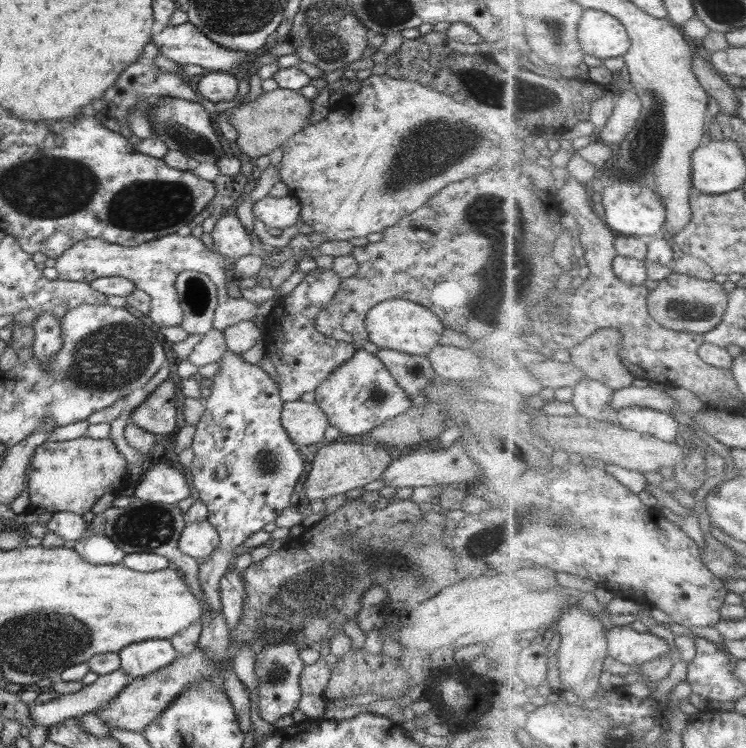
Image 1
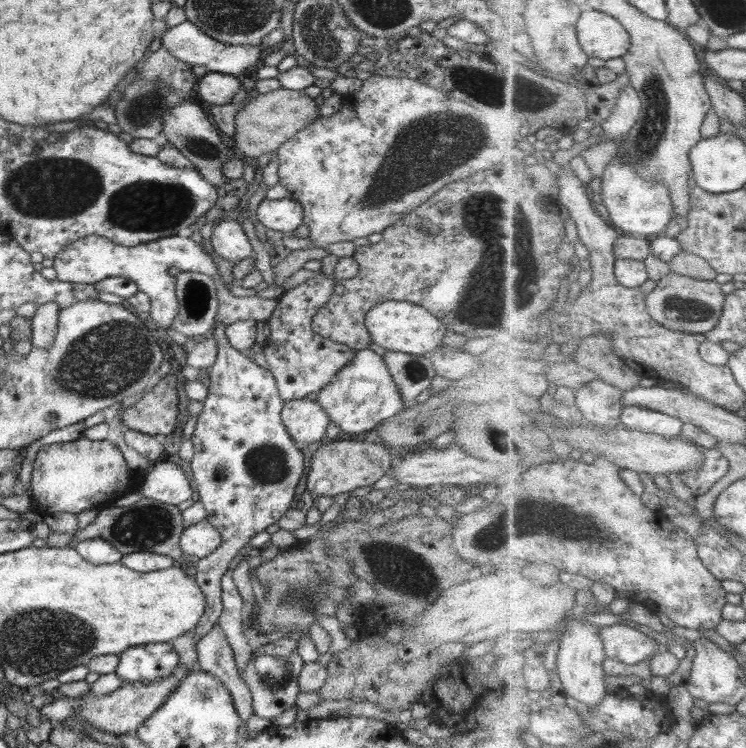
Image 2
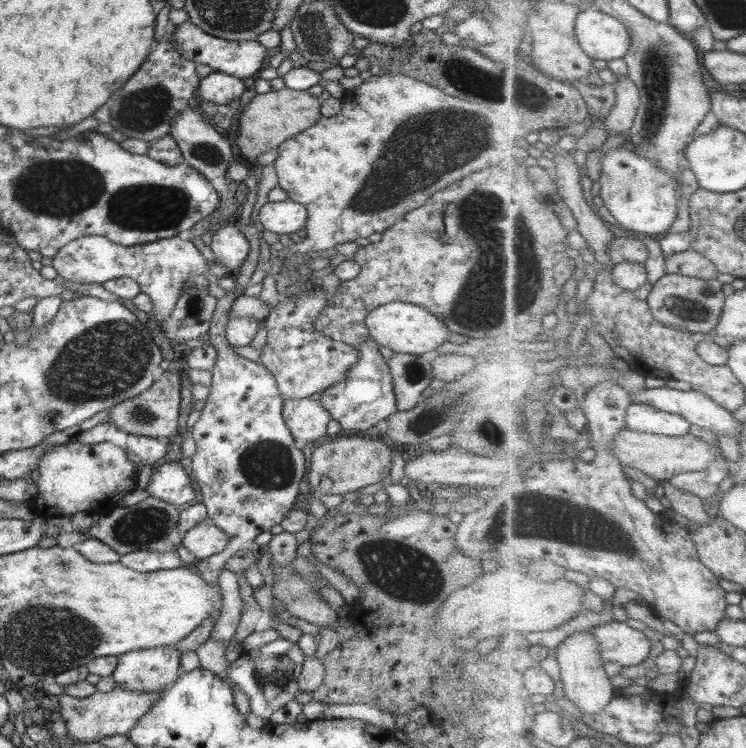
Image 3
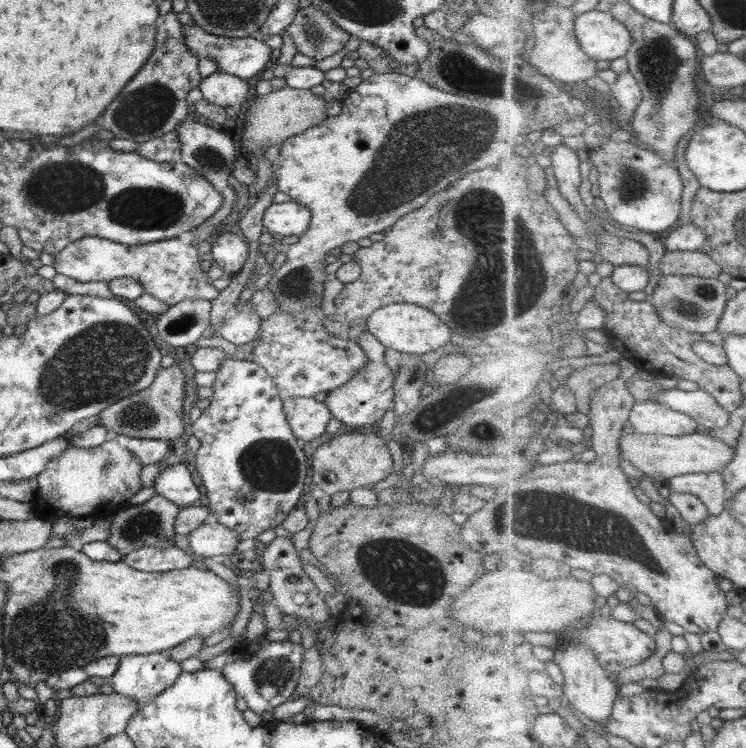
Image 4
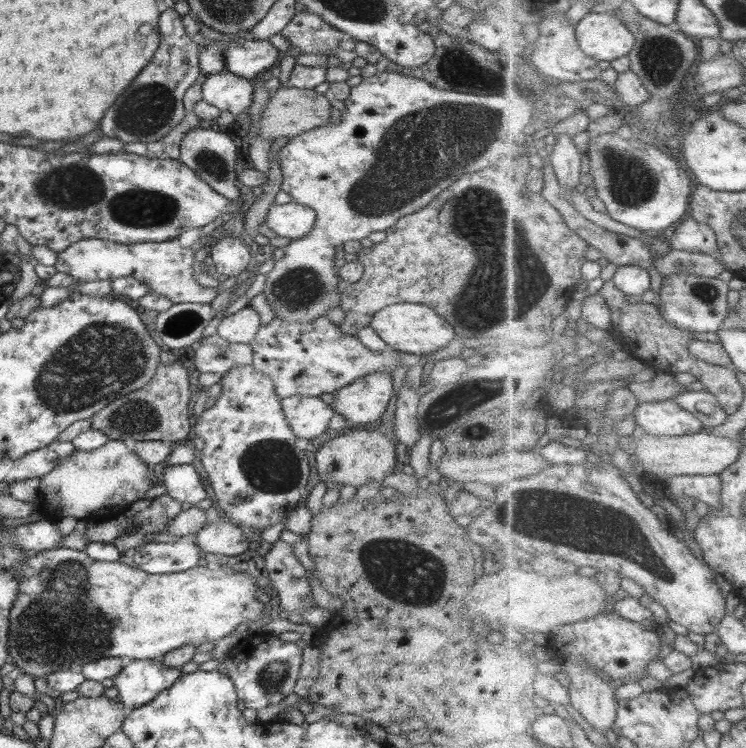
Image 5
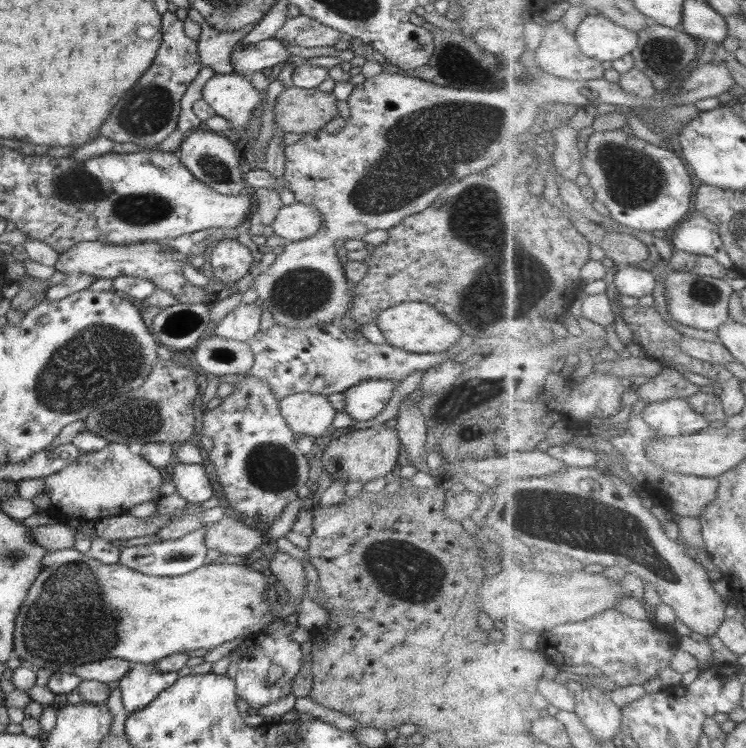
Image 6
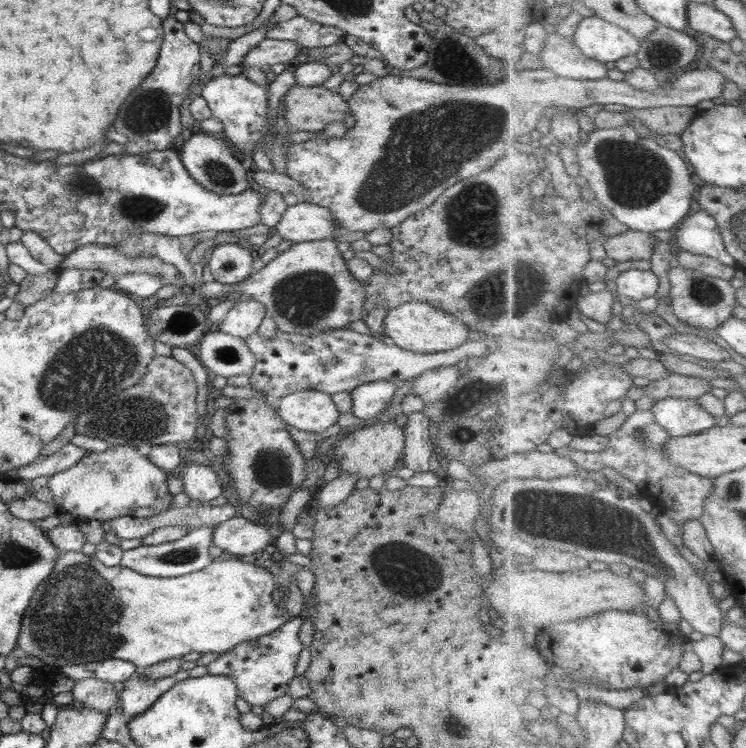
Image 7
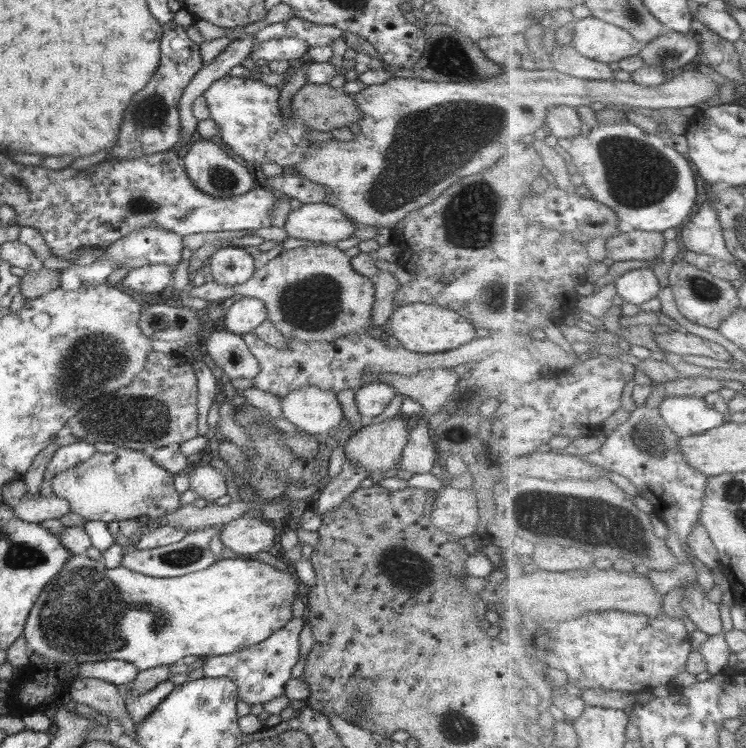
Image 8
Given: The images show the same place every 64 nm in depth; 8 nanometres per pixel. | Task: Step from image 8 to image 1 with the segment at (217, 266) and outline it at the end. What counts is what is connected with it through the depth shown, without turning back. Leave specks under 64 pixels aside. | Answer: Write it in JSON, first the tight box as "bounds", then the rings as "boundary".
{"bounds":[211,212,255,261],"boundary":[[[224,212],[218,217],[211,236],[213,250],[222,256],[234,258],[234,261],[255,252],[248,231],[232,212]]]}

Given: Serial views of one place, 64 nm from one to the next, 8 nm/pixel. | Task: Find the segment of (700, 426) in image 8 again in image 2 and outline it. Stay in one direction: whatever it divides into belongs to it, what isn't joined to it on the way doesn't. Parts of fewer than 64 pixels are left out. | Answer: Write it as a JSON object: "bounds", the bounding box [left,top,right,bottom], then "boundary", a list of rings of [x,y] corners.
{"bounds":[622,405,687,438],"boundary":[[[630,405],[624,408],[622,422],[630,430],[656,433],[666,438],[682,436],[682,430],[687,423],[680,417],[638,405]]]}

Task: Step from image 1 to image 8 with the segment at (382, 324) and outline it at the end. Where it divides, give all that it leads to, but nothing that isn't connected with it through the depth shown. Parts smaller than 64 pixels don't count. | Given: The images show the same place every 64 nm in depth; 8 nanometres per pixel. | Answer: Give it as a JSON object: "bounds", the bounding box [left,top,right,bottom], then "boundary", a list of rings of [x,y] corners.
{"bounds":[388,303,482,354],"boundary":[[[415,303],[395,307],[388,323],[390,323],[390,332],[398,339],[400,347],[419,354],[452,351],[472,342],[482,334],[460,314],[449,308],[432,304]]]}

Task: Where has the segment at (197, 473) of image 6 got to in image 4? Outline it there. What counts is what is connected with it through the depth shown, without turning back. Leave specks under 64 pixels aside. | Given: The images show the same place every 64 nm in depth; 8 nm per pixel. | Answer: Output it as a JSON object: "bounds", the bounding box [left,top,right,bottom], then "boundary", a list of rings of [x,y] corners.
{"bounds":[152,463,202,507],"boundary":[[[186,463],[161,468],[152,487],[156,494],[181,507],[190,506],[202,498],[202,490],[196,486]]]}

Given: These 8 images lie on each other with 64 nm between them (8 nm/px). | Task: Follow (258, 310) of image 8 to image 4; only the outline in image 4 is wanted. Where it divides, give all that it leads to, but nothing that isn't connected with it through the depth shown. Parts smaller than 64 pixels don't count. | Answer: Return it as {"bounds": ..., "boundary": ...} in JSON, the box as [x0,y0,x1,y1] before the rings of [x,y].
{"bounds":[218,312,262,346],"boundary":[[[233,312],[222,322],[218,335],[228,342],[242,346],[253,342],[258,336],[262,319],[254,312]]]}

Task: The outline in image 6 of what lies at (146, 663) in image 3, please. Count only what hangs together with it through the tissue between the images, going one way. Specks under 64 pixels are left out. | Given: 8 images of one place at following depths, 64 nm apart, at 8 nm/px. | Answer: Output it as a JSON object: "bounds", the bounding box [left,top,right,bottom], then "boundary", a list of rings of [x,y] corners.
{"bounds":[118,663,178,714],"boundary":[[[132,663],[124,678],[118,680],[120,696],[129,714],[150,704],[163,690],[178,680],[178,672],[160,672],[156,664]]]}

